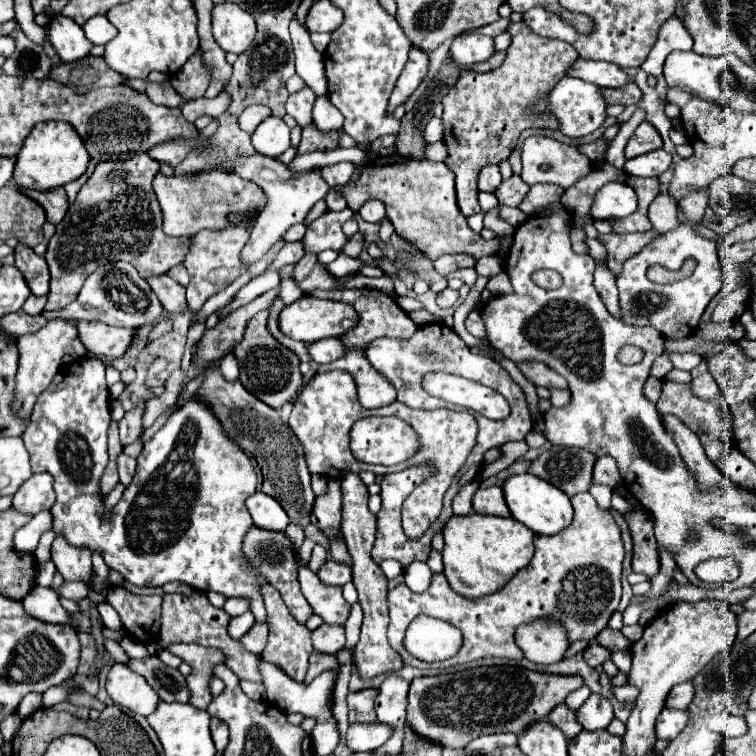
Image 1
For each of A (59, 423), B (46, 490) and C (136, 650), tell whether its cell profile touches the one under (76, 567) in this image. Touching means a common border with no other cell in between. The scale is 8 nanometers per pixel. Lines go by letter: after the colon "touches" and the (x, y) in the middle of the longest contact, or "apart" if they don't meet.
A: touches (74, 544)
B: apart
C: apart

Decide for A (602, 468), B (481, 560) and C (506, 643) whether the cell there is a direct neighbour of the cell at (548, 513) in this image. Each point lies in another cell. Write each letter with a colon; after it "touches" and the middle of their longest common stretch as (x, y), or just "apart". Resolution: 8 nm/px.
A: apart
B: touches (523, 524)
C: touches (566, 527)

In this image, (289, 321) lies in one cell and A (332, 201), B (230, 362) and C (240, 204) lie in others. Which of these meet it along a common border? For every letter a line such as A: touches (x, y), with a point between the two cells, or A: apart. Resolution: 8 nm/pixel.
A: apart
B: apart
C: apart

